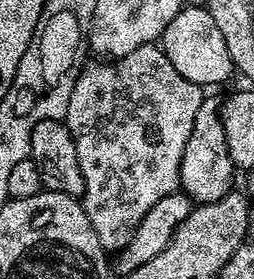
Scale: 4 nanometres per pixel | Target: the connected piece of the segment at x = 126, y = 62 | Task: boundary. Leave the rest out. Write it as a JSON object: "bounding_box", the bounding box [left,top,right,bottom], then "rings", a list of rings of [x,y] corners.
{"bounding_box":[66,43,205,251],"rings":[[[156,43],[138,47],[138,51],[130,51],[130,55],[122,55],[96,64],[100,65],[88,63],[80,70],[80,77],[74,83],[74,91],[70,91],[70,107],[66,124],[69,131],[74,134],[78,151],[78,167],[82,167],[82,179],[84,180],[82,204],[90,219],[90,227],[94,227],[94,235],[98,235],[98,243],[102,243],[105,251],[119,251],[132,238],[138,223],[142,223],[146,211],[150,211],[150,207],[154,207],[154,203],[158,203],[158,199],[177,192],[180,184],[182,151],[186,151],[186,139],[190,139],[190,127],[194,127],[194,115],[203,103],[205,94],[202,92],[201,86],[190,83],[190,79],[182,79],[182,75],[178,75],[178,71],[174,71],[174,63],[170,63],[170,59],[166,59],[163,48]]]}

